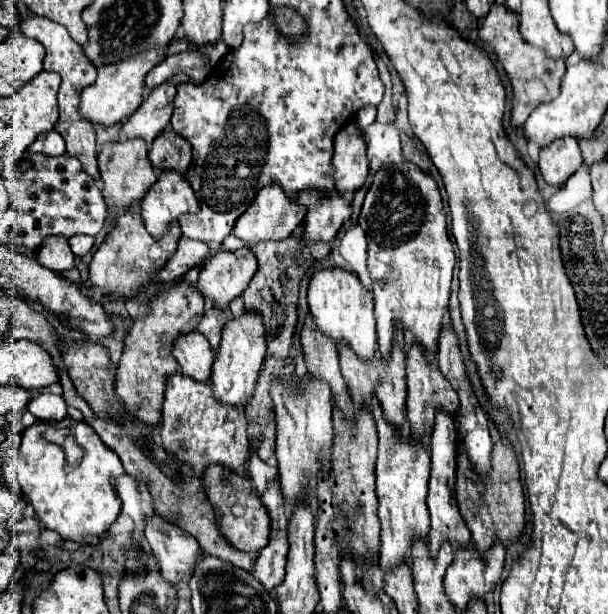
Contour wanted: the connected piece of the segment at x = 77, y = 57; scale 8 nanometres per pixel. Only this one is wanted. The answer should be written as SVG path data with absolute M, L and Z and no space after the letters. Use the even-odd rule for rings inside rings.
M29 16L27 20L21 22L21 30L25 36L33 38L33 40L39 40L43 46L45 46L45 70L49 72L57 72L61 76L61 88L59 88L59 120L55 124L55 130L63 136L65 144L67 144L67 152L75 158L81 160L83 164L83 170L93 176L93 178L99 178L99 170L97 170L97 150L95 150L95 126L81 116L79 112L79 96L81 96L81 90L89 84L95 82L95 76L97 76L97 70L95 66L91 66L89 58L85 56L83 48L67 34L67 30L57 24L57 22L51 22L43 16Z

